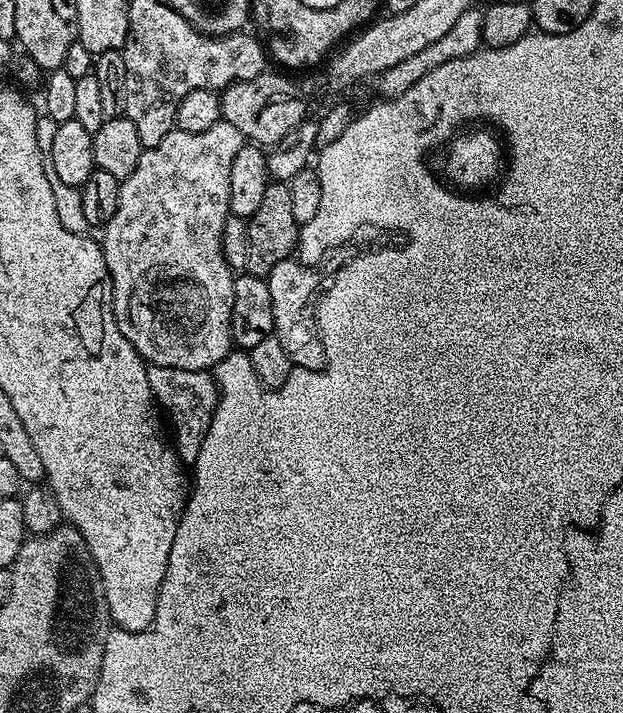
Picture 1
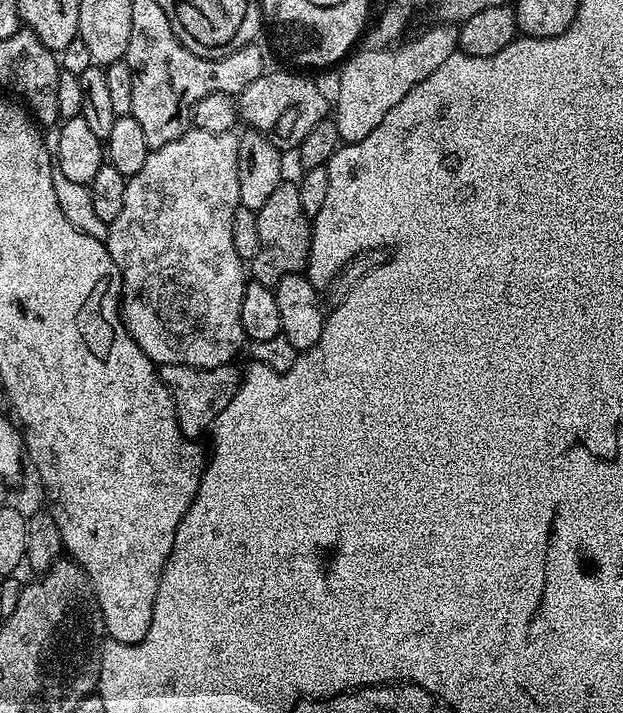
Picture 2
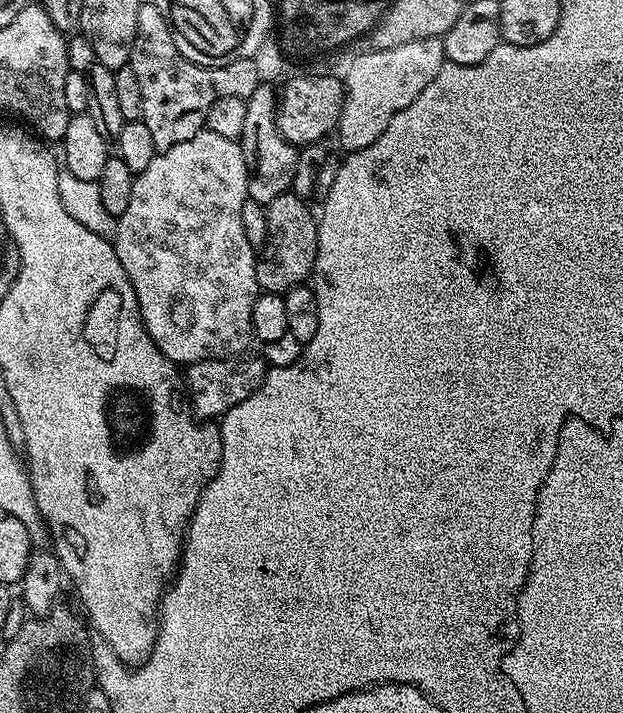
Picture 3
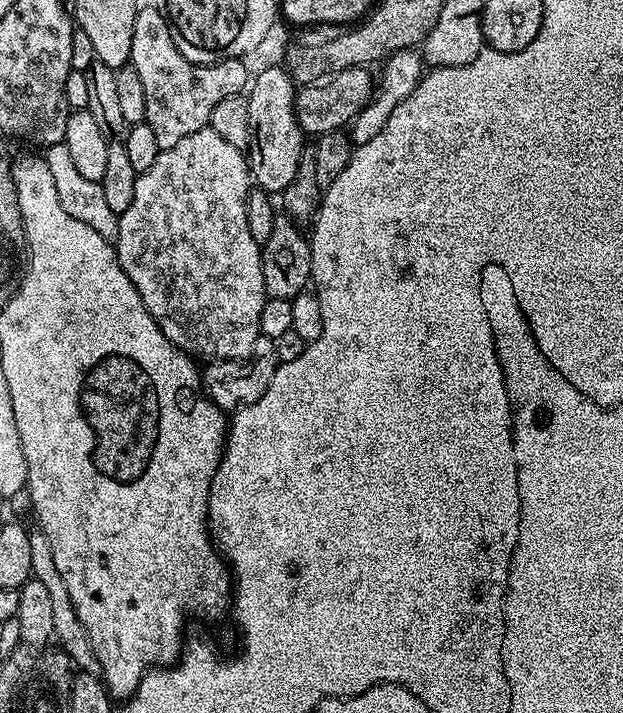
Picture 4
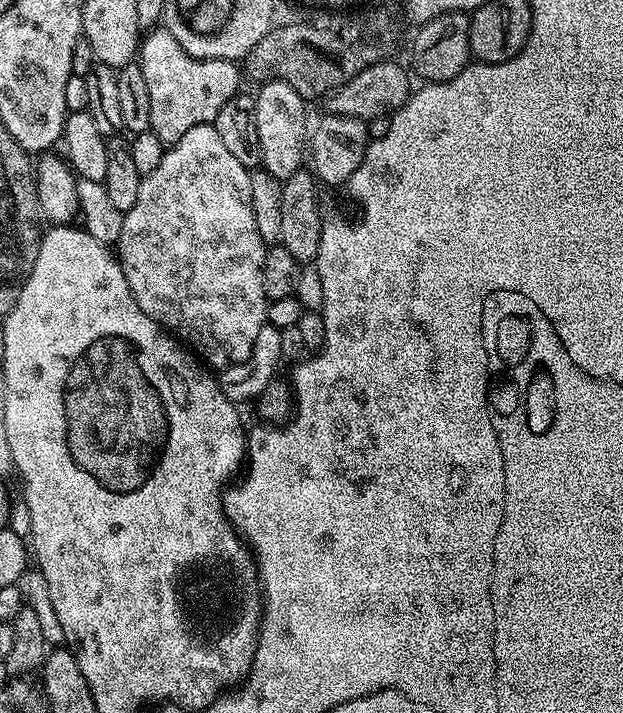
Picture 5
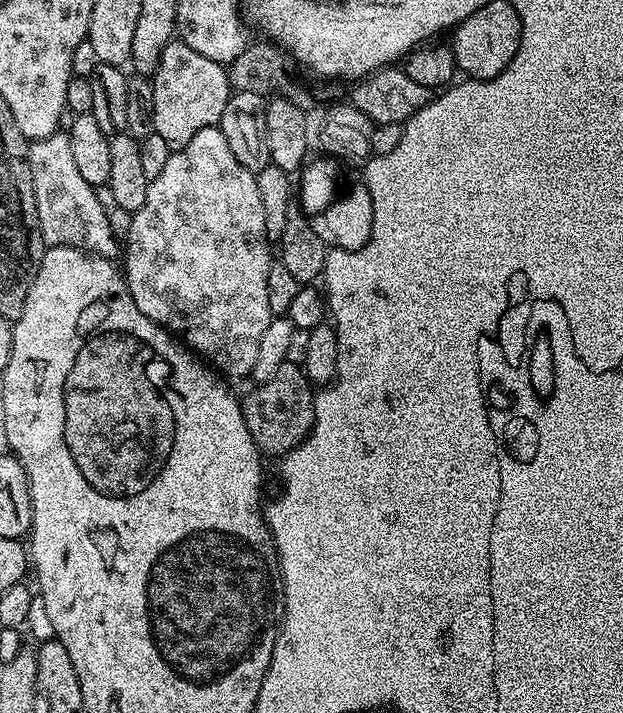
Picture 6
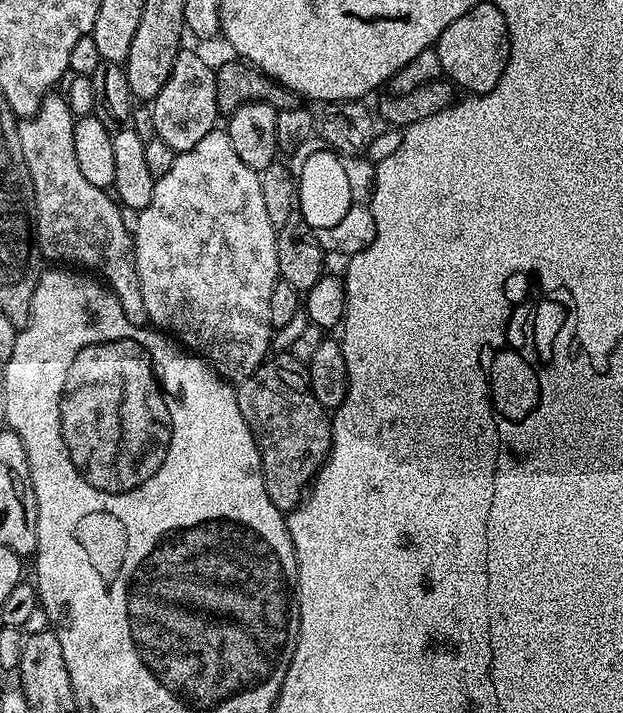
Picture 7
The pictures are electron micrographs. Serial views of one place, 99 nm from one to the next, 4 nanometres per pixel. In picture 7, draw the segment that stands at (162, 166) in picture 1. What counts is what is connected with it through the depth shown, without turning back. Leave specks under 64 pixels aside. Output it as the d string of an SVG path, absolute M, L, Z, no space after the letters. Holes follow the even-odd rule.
M214 130L198 142L198 146L177 155L174 166L166 170L166 174L156 177L154 198L150 198L150 206L140 211L138 230L134 235L136 246L136 269L138 282L142 286L142 302L144 315L157 329L163 330L169 337L175 338L185 349L191 350L195 355L203 358L210 365L213 372L224 377L229 382L239 382L250 378L254 370L258 370L264 363L272 348L273 326L270 322L270 293L274 290L277 280L280 279L278 254L276 253L277 228L266 215L266 205L262 198L260 174L255 172L242 158L238 158L234 146L230 146L227 131Z

